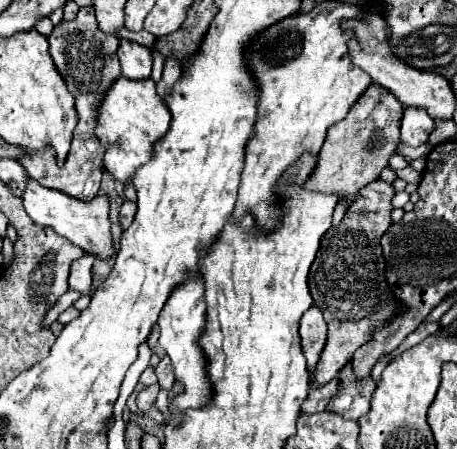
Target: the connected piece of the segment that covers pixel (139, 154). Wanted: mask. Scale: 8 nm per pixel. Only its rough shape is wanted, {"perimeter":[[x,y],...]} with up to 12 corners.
{"perimeter":[[152,79],[106,93],[98,137],[122,183],[150,159],[172,115]]}

